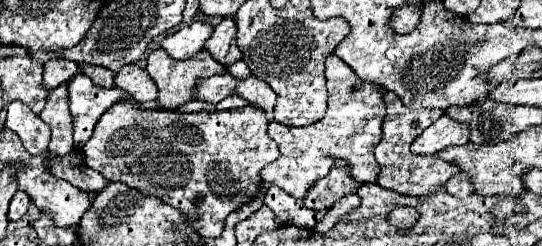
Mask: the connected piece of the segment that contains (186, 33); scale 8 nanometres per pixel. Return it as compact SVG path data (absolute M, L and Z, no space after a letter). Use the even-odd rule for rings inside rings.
M194 20L188 26L180 28L178 32L166 36L160 42L160 48L164 48L172 58L188 60L204 48L204 42L210 38L212 30L214 30L214 26L210 22Z

